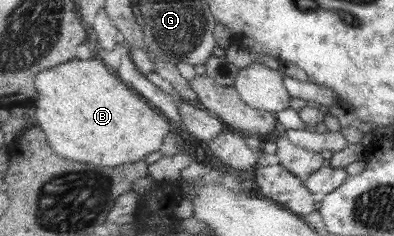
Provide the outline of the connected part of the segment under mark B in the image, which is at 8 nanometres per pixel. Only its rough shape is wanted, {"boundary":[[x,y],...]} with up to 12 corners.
{"boundary":[[97,57],[39,73],[33,122],[69,159],[161,151],[167,117]]}

